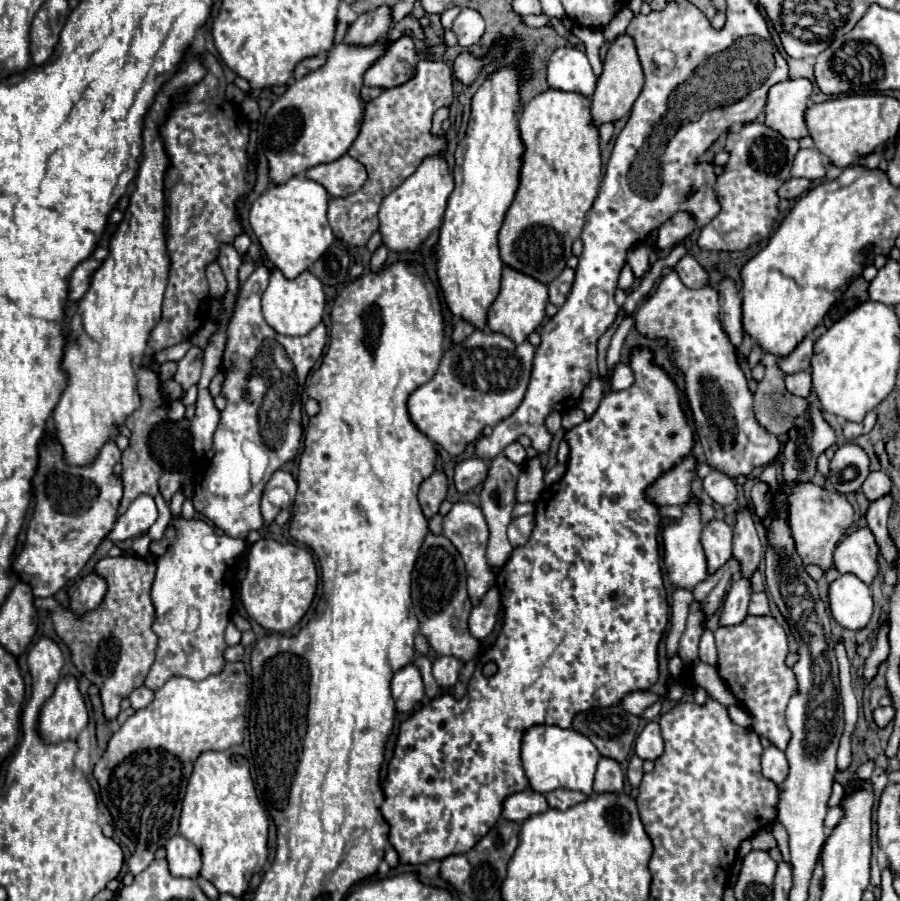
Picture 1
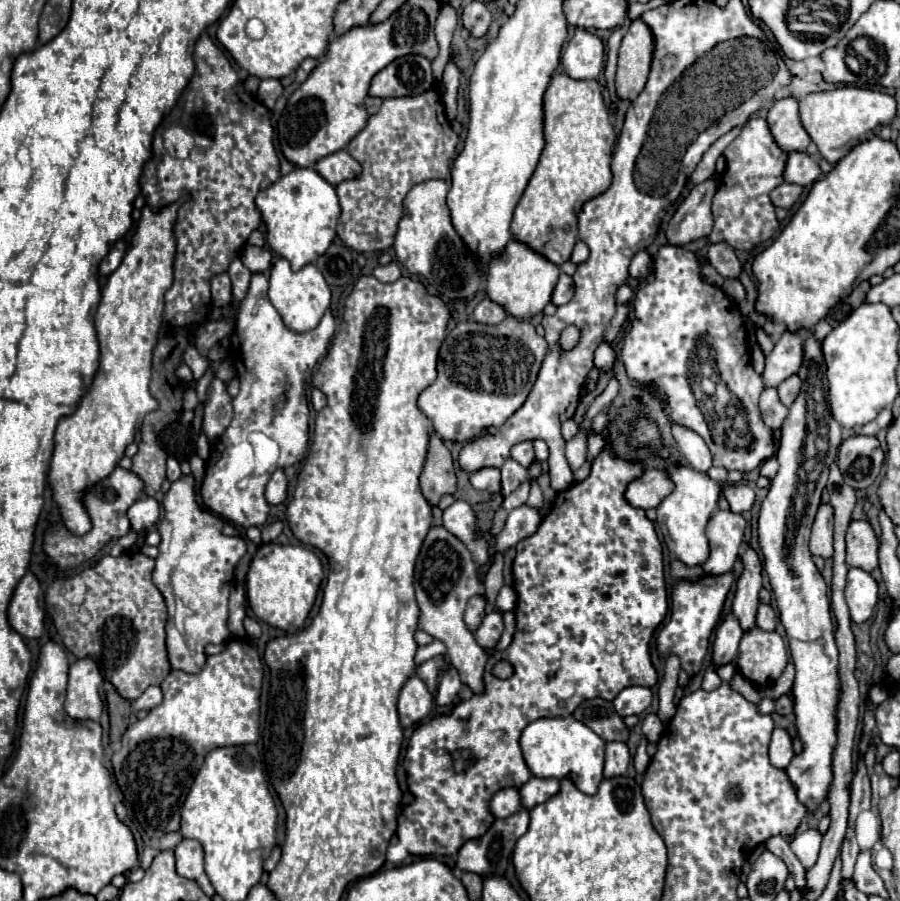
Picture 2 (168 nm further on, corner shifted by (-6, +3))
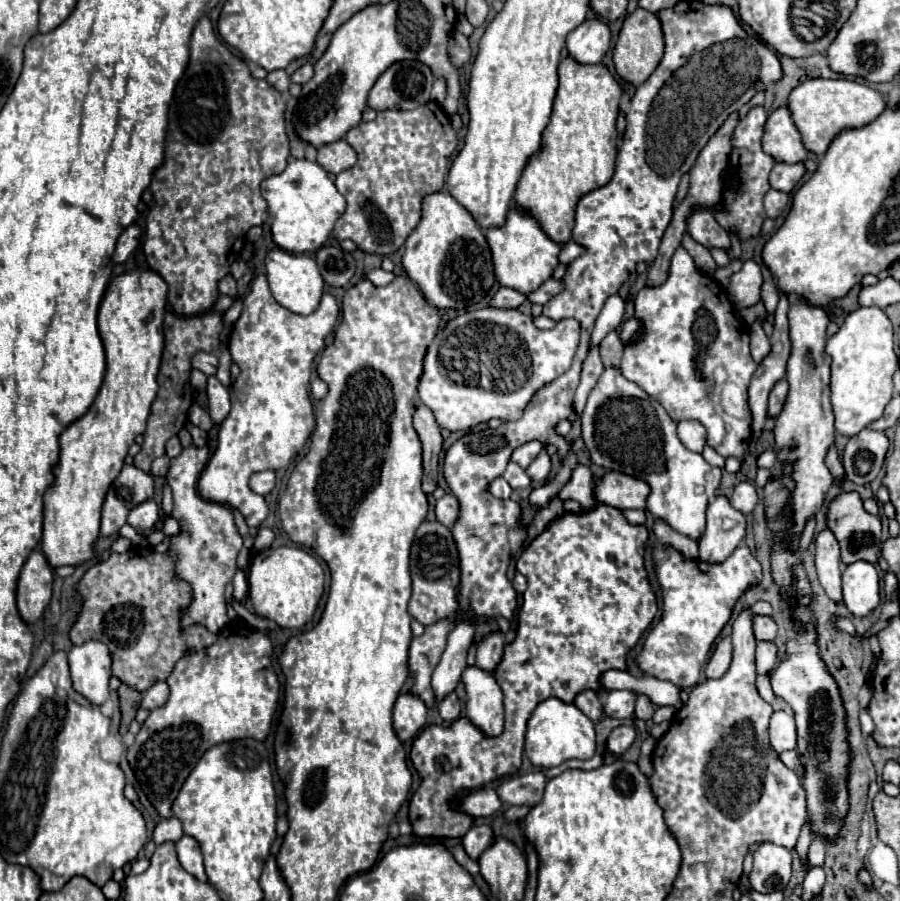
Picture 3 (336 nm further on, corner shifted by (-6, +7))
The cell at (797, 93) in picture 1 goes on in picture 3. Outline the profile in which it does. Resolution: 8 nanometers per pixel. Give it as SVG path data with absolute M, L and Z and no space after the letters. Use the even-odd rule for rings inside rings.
M778 107L776 111L770 113L766 121L762 147L776 161L784 161L784 163L806 161L808 151L802 143L802 135L794 125L788 107Z

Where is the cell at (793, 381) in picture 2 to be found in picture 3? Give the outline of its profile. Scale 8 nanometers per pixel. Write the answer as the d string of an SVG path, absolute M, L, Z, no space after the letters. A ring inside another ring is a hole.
M782 379L782 381L778 381L778 383L774 385L774 389L770 391L768 415L776 417L776 415L782 411L784 403L786 403L786 397L788 397L788 381L786 381L786 379Z

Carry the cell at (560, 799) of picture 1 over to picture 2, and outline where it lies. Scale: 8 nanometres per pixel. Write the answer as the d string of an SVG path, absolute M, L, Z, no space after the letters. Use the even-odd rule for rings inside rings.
M530 777L520 789L520 801L524 809L532 809L544 801L548 801L548 797L552 797L554 793L560 791L560 783L552 777L542 779L542 777Z

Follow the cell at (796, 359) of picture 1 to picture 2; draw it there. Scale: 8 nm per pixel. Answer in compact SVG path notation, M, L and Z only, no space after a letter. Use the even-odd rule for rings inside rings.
M784 331L772 353L766 355L766 367L762 373L764 387L778 387L784 379L798 373L802 361L804 335L800 331Z

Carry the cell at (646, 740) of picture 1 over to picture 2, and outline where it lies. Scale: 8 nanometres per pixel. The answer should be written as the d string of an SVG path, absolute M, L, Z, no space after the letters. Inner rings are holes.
M648 713L648 715L644 717L644 721L642 721L642 733L644 733L646 739L652 741L652 743L658 743L658 741L660 741L660 737L662 737L662 733L664 733L664 727L662 727L660 719L658 719L654 713Z

